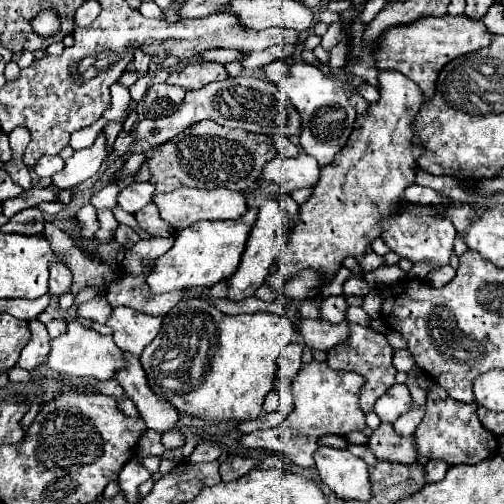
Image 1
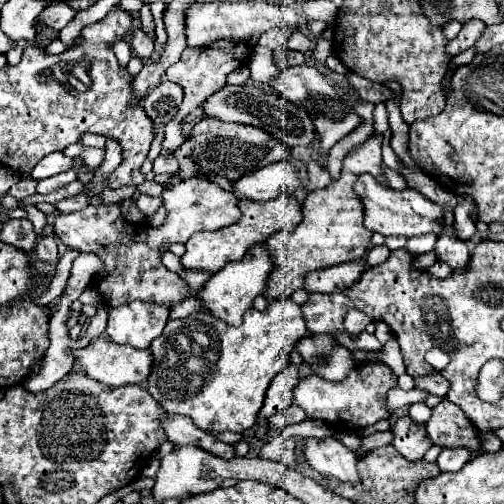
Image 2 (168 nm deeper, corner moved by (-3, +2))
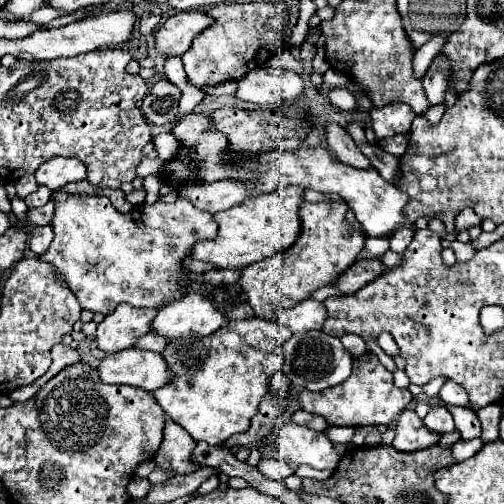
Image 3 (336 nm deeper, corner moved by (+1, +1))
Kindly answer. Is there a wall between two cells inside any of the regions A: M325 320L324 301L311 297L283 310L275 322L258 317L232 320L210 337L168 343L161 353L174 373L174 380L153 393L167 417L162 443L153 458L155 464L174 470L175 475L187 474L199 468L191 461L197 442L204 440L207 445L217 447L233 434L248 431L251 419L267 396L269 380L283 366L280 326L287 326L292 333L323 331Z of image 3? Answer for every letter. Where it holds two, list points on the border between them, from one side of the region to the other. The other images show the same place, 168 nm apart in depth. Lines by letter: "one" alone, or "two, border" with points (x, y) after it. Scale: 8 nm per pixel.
A: two, border (167, 419), (175, 421), (196, 442)

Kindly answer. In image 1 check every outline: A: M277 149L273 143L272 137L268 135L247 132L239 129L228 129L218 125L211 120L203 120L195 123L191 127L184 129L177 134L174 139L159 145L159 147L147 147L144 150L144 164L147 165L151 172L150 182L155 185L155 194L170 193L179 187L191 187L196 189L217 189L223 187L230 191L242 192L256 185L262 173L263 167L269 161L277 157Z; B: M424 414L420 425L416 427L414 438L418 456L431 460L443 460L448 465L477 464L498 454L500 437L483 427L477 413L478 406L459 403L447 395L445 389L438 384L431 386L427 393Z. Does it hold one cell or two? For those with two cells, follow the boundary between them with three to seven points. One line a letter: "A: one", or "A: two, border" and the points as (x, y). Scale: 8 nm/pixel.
A: one
B: one

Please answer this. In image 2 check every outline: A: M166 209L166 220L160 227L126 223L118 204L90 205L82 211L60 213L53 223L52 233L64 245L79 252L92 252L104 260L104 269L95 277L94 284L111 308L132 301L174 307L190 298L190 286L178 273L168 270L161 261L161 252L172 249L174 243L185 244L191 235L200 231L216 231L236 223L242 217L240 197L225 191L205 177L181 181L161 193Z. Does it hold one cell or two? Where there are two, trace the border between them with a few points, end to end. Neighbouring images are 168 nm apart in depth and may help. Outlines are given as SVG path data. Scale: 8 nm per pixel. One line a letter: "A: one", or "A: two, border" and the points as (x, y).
A: one

